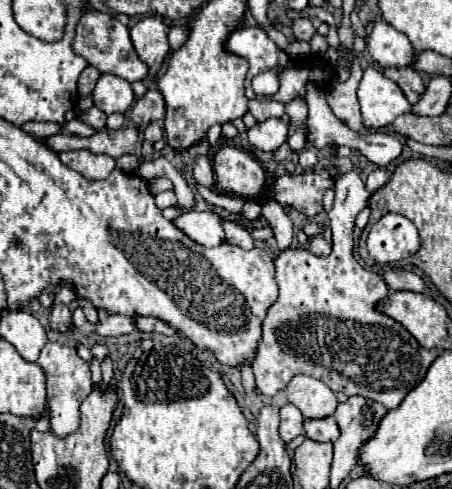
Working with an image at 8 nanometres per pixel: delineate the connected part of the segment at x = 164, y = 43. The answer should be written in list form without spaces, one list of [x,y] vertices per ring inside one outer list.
[[[154,16],[142,18],[130,28],[130,40],[134,44],[134,50],[138,58],[148,66],[150,76],[156,76],[164,62],[164,56],[170,52],[168,30],[170,26]]]

